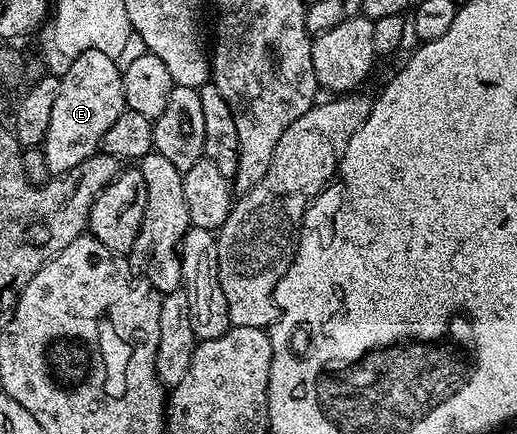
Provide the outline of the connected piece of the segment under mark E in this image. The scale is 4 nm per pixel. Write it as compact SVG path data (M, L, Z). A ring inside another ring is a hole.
M82 47L79 55L68 61L69 69L60 73L59 94L55 94L55 107L51 110L51 126L47 126L47 138L43 151L47 166L53 176L62 176L67 170L79 166L87 158L96 156L101 139L115 118L123 114L125 95L121 81L122 69L101 48Z

